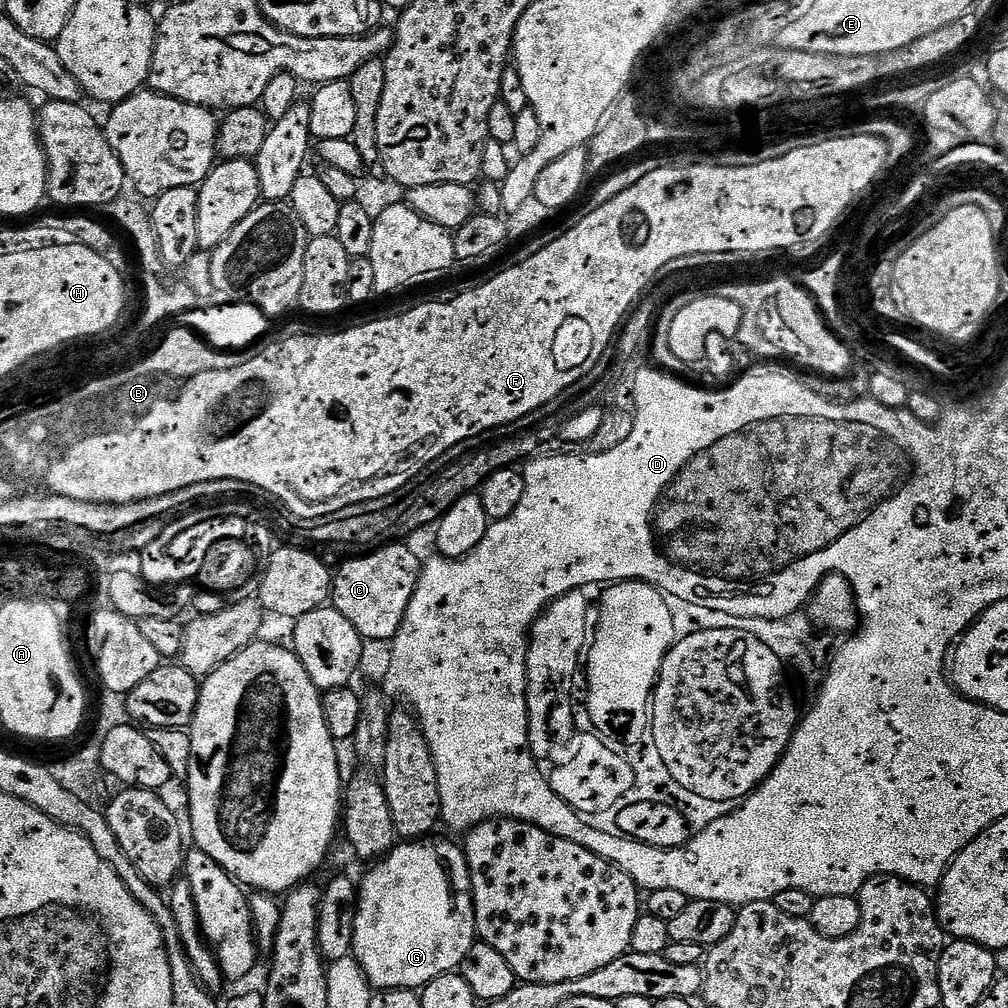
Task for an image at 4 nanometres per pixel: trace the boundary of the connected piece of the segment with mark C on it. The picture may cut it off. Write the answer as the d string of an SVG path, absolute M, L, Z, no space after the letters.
M393 542L384 545L380 549L375 549L368 553L370 555L357 556L345 559L345 563L335 571L332 582L331 605L336 608L340 614L356 630L360 636L369 643L372 642L390 642L396 636L397 630L400 629L401 620L405 616L406 606L409 605L410 598L417 588L418 578L420 577L420 569L422 567L421 557L405 543Z

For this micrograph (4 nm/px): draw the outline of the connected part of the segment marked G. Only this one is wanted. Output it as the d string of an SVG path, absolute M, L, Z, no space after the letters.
M432 839L397 843L387 856L369 867L372 869L365 874L364 881L359 881L352 956L373 989L423 990L430 982L434 982L434 978L457 971L468 951L477 943L472 879L464 849L459 843Z

